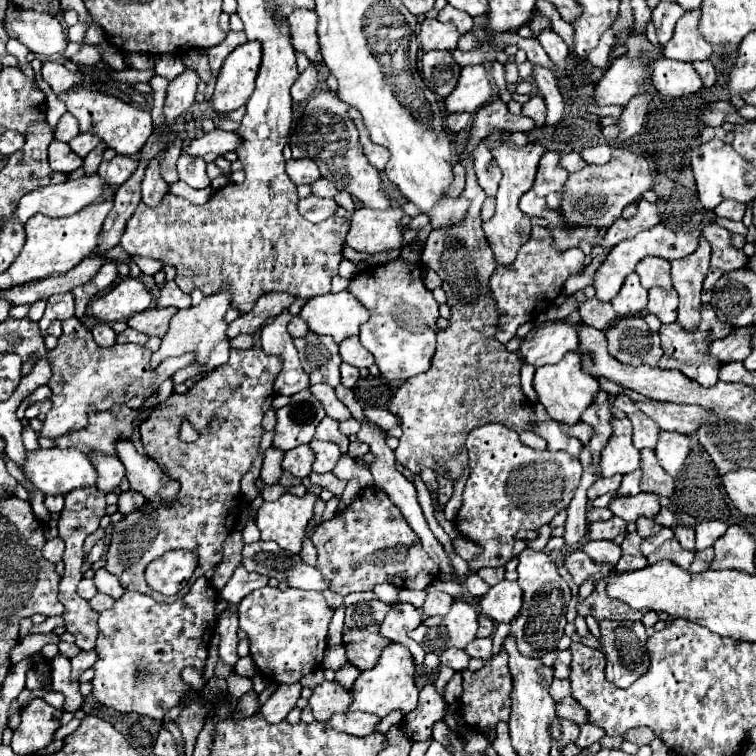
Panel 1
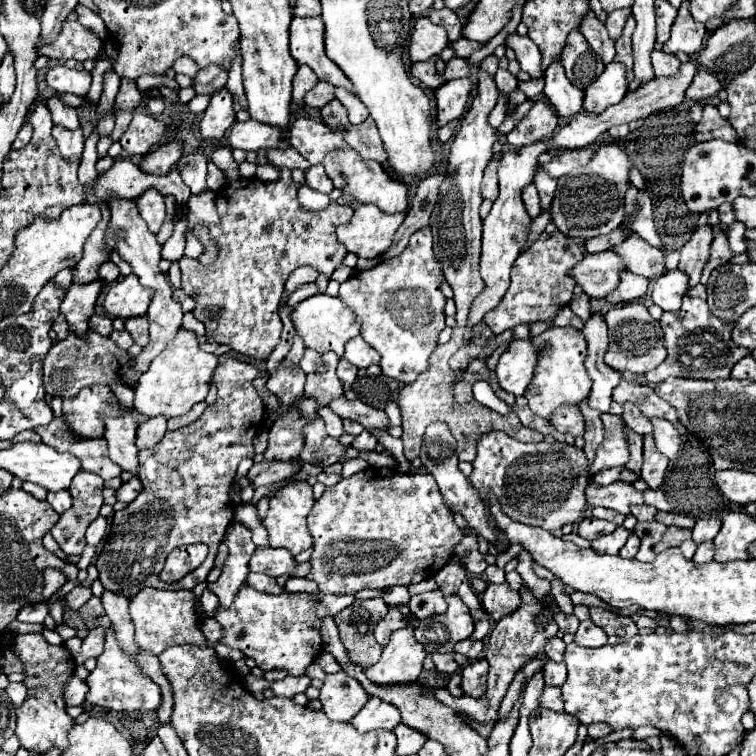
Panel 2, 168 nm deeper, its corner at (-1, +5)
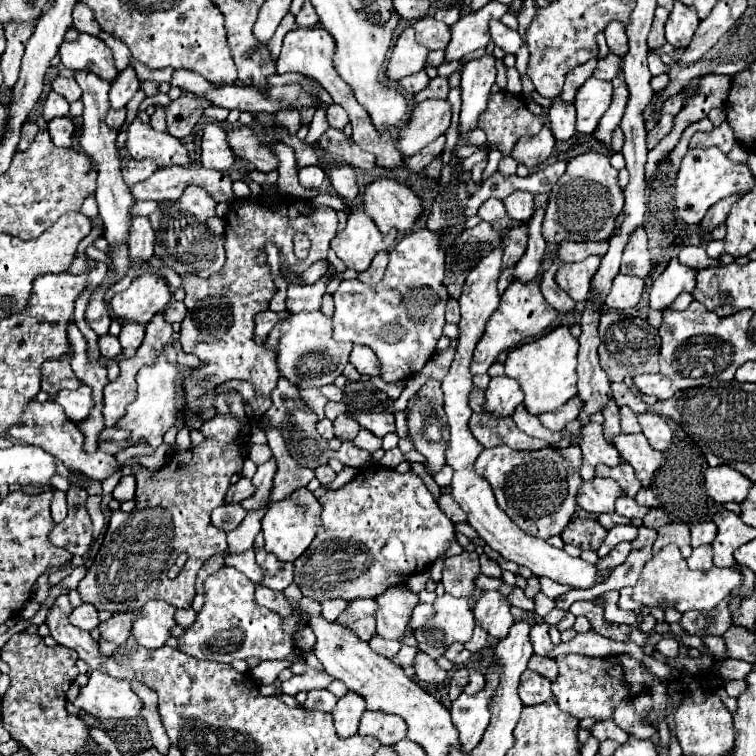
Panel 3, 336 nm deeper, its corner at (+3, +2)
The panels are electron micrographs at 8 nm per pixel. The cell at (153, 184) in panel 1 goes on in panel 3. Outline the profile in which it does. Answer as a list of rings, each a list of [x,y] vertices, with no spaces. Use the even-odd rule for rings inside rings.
[[[137,216],[131,222],[131,232],[129,232],[129,256],[133,262],[147,262],[153,256],[153,242],[155,242],[155,232],[151,228],[149,218]]]

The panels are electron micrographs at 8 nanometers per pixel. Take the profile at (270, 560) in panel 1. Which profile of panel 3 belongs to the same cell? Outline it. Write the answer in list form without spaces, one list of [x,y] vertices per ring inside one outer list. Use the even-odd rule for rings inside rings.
[[[253,548],[245,550],[243,554],[225,554],[225,566],[233,566],[233,568],[241,570],[255,584],[259,584],[261,574],[263,574],[263,570],[255,562],[255,550]]]

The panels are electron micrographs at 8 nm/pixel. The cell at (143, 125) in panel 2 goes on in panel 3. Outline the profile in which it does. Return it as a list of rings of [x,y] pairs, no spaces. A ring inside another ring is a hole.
[[[135,118],[129,126],[129,138],[125,146],[135,160],[151,158],[157,168],[191,166],[189,152],[181,140],[173,138],[167,132],[155,132],[149,124],[143,124],[139,118]]]

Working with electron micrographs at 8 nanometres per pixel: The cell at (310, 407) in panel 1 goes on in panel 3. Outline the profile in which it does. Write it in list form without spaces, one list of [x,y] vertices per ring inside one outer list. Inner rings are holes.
[[[271,458],[269,462],[265,462],[263,466],[257,468],[257,474],[253,476],[253,486],[255,486],[255,494],[249,496],[249,498],[241,502],[241,506],[245,510],[257,510],[259,506],[265,506],[265,502],[269,500],[271,496],[271,490],[273,490],[273,476],[277,472],[277,464],[275,464],[275,458]]]

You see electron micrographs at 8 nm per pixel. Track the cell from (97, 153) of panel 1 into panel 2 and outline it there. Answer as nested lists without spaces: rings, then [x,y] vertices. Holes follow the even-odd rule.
[[[121,79],[121,87],[119,87],[119,93],[117,93],[117,99],[115,99],[115,129],[113,133],[109,135],[113,141],[119,141],[119,137],[125,133],[129,121],[131,121],[131,115],[133,115],[133,109],[141,103],[141,91],[137,89],[135,81],[129,81],[129,79]]]

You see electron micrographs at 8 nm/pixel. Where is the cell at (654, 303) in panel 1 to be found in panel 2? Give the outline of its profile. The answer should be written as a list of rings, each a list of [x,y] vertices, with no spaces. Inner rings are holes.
[[[667,271],[661,275],[653,285],[653,303],[659,305],[663,311],[677,311],[681,307],[681,297],[687,293],[689,279],[681,275],[681,271]]]

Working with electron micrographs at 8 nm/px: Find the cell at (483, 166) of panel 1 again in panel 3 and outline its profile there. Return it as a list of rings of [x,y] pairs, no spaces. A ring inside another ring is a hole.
[[[489,198],[487,202],[483,202],[483,206],[479,208],[477,216],[481,220],[487,220],[487,222],[495,222],[495,220],[501,220],[505,216],[505,206],[501,200],[497,198]]]

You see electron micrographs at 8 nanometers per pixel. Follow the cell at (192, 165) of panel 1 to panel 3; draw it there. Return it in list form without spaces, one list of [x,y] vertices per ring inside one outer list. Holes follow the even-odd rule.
[[[189,186],[175,204],[159,204],[159,208],[149,216],[155,230],[155,254],[165,268],[175,270],[179,276],[197,274],[209,278],[225,264],[223,234],[211,234],[207,228],[207,218],[215,216],[215,202],[197,186]]]

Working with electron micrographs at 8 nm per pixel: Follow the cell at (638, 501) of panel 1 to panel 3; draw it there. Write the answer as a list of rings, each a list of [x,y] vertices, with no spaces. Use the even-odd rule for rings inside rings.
[[[593,478],[579,486],[577,506],[589,514],[615,512],[615,500],[621,494],[617,482],[611,482],[609,478]]]

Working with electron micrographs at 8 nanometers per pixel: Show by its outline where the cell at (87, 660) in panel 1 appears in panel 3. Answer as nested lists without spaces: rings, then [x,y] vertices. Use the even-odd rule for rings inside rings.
[[[125,612],[125,614],[113,614],[111,620],[107,620],[105,624],[99,624],[99,630],[101,630],[101,636],[115,642],[115,644],[123,644],[129,634],[131,634],[131,624],[135,622],[135,614],[131,612]]]

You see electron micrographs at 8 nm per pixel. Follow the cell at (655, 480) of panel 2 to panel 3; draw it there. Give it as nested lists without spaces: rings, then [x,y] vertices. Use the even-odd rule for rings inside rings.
[[[619,434],[611,440],[611,444],[619,450],[623,462],[631,464],[639,482],[647,488],[653,472],[661,466],[661,452],[651,448],[643,434]]]

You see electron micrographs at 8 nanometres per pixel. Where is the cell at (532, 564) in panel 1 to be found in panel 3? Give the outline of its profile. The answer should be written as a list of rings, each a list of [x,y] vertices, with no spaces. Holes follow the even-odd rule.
[[[493,668],[487,674],[487,684],[479,694],[475,696],[461,694],[451,704],[453,724],[459,730],[459,744],[461,744],[461,750],[465,750],[467,754],[481,742],[481,736],[489,726],[489,720],[491,720],[489,700],[497,686],[497,678],[499,678],[499,668]]]

